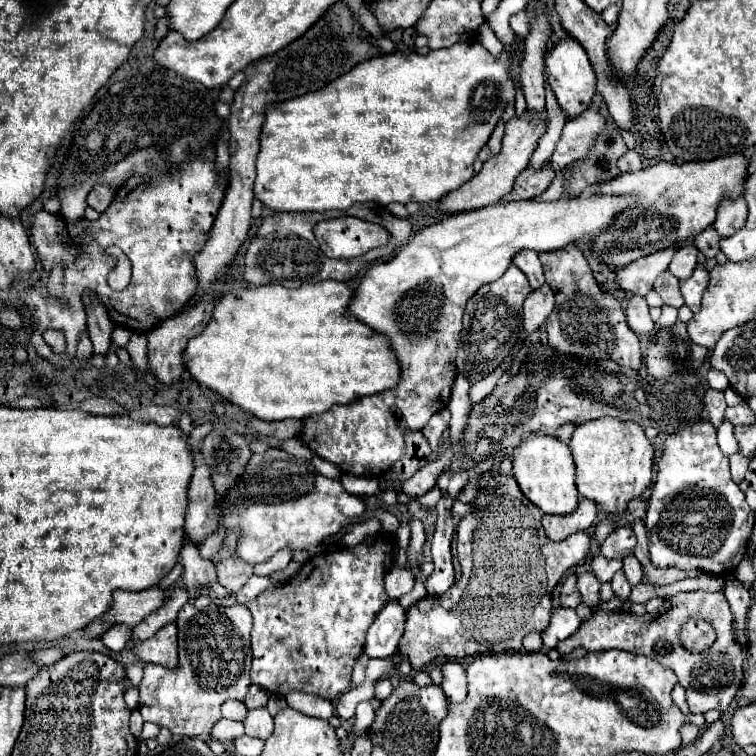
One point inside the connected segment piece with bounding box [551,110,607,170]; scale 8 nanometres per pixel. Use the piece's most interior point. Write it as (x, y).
(579, 135)

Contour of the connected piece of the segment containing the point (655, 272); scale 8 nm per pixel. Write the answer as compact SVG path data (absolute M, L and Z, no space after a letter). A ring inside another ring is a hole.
M679 244L665 248L663 252L655 252L653 256L645 256L643 260L635 260L635 264L629 264L627 268L621 268L621 272L617 274L619 288L623 292L645 296L653 288L655 278L667 270L677 250L679 250Z

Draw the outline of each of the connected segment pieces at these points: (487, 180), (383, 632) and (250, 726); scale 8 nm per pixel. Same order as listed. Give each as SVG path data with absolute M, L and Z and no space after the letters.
M525 112L523 118L513 118L507 128L505 128L505 138L503 138L503 148L497 156L491 156L479 174L475 174L469 182L459 186L455 192L449 192L439 200L437 212L439 214L457 214L457 212L467 212L467 210L477 210L489 204L499 202L507 192L511 192L515 178L525 170L525 166L531 160L531 154L537 146L537 140L545 134L547 130L547 120L541 120L537 116L531 116Z
M389 600L375 616L365 642L365 654L369 658L385 658L397 652L397 644L404 633L406 612L397 600Z
M249 710L245 718L245 734L267 740L273 734L273 716L267 710Z

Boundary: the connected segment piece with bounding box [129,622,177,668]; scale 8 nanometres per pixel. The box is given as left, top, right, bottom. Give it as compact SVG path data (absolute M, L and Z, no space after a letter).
M171 622L163 626L153 638L139 642L139 646L135 648L129 642L129 648L137 654L141 662L153 662L165 668L175 668L177 666L177 626Z

